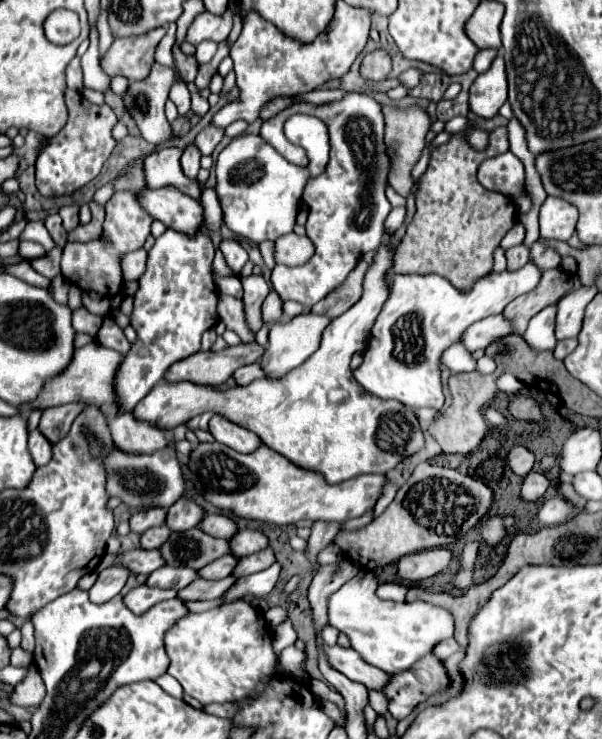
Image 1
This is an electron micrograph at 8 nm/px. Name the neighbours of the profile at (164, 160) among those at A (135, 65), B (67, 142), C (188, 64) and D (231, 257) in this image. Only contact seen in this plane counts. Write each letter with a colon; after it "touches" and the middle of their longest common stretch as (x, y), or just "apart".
A: apart
B: apart
C: apart
D: apart

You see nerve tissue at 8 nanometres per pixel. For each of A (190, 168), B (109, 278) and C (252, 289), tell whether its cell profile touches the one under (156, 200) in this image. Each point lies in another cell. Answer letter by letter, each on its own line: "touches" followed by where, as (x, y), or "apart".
A: apart
B: touches (144, 208)
C: apart

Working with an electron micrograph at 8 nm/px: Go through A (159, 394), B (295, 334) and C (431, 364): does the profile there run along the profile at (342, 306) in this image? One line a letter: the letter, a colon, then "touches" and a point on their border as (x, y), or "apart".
A: touches (363, 289)
B: touches (321, 314)
C: apart

